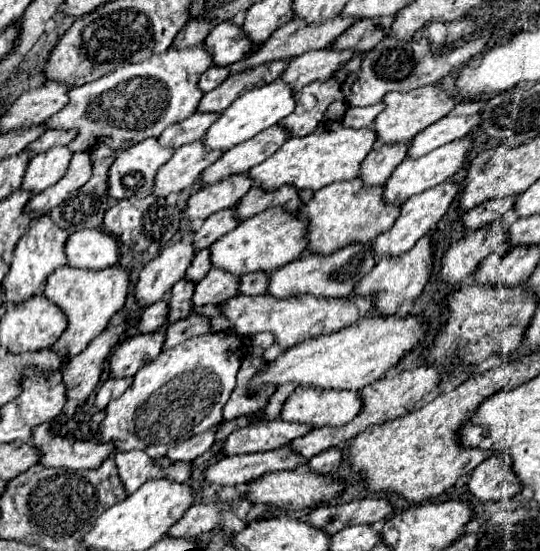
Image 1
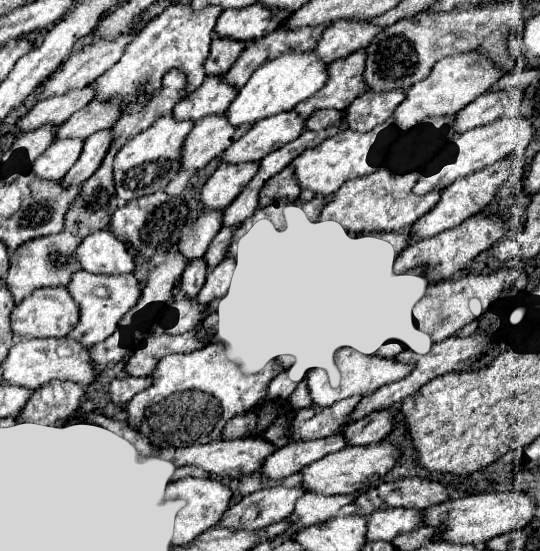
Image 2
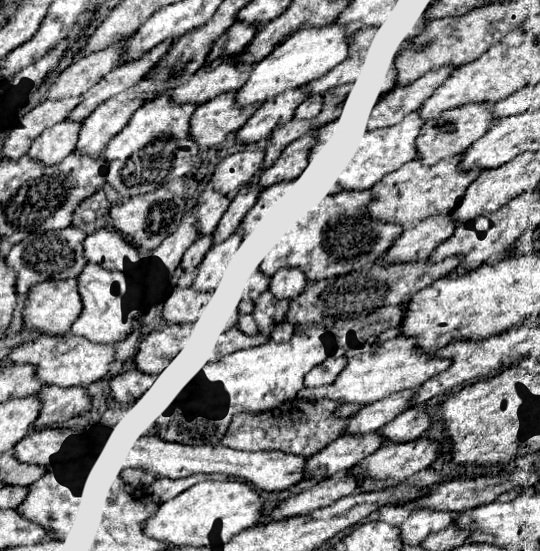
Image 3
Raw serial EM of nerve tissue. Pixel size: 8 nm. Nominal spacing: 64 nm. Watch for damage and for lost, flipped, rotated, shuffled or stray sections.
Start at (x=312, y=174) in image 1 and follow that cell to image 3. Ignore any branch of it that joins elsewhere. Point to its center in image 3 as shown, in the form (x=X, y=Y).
(x=365, y=158)

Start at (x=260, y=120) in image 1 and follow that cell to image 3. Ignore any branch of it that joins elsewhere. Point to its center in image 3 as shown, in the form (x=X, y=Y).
(x=308, y=54)

